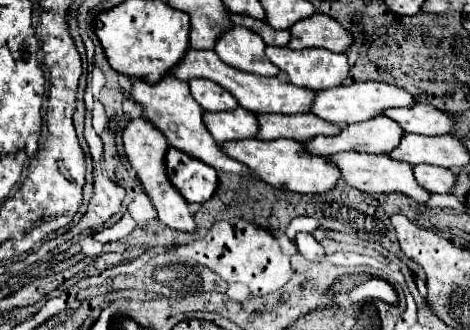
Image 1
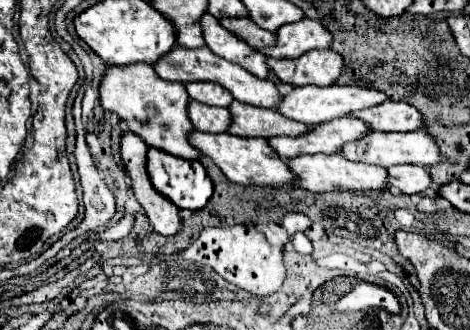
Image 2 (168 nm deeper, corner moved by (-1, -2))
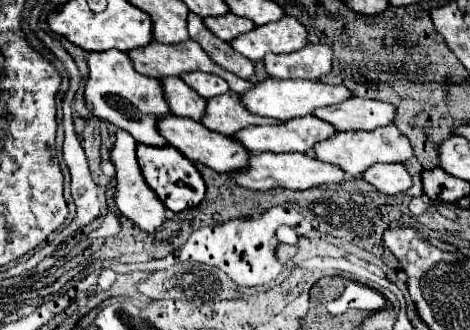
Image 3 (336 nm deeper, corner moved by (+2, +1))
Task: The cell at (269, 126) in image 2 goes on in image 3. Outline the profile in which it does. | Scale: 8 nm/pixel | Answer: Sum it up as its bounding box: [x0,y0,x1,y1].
[200,91,276,135]

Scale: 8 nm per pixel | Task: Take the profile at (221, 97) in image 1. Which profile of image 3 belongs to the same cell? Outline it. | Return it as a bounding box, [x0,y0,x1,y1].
[180,71,230,99]

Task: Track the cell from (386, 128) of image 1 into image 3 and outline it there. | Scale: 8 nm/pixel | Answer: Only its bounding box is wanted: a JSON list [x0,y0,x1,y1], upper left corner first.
[232,115,336,153]

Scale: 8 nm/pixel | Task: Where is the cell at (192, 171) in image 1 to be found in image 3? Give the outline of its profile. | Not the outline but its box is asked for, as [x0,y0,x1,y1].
[136,145,204,213]

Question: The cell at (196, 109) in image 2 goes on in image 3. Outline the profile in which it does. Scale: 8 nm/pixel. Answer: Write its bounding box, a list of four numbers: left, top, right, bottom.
[160,77,206,121]

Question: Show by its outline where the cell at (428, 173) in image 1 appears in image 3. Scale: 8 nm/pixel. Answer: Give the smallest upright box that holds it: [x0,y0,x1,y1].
[362,163,412,195]

